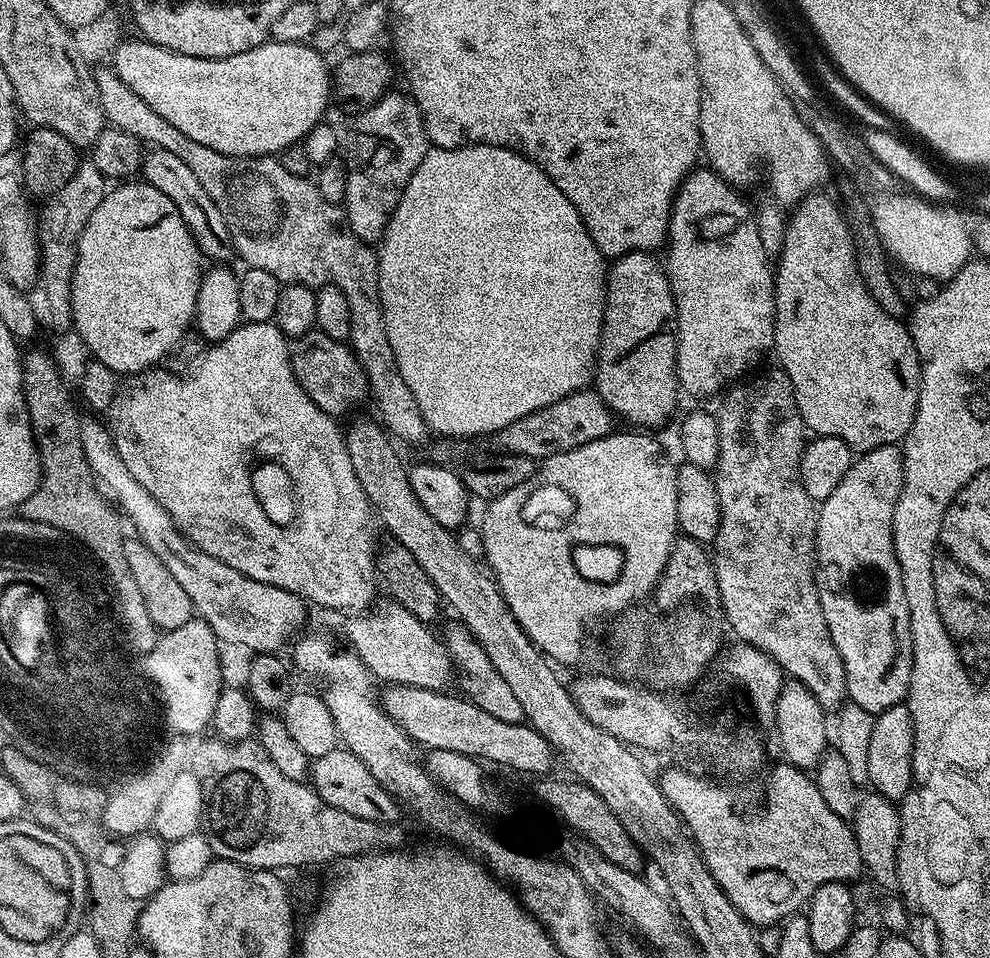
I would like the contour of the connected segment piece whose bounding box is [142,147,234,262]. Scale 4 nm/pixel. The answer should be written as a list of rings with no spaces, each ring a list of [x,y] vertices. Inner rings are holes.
[[[157,147],[145,151],[142,156],[142,180],[154,186],[154,190],[162,190],[162,194],[166,194],[166,198],[178,206],[178,214],[182,214],[182,222],[186,222],[201,257],[208,259],[209,256],[212,262],[228,262],[228,259],[233,259],[230,229],[226,226],[226,218],[222,218],[222,210],[214,206],[210,194],[206,194],[194,170],[190,170],[190,166],[186,166],[178,154],[170,154],[170,150]]]

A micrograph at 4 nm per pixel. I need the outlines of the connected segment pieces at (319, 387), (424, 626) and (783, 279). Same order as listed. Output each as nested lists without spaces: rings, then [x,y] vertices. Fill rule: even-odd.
[[[319,330],[307,332],[291,345],[292,373],[296,381],[306,390],[311,400],[333,418],[341,418],[351,408],[356,408],[369,399],[368,379],[358,362],[356,353],[345,341],[335,340]]]
[[[393,600],[386,602],[371,612],[348,618],[344,628],[347,643],[381,683],[422,686],[436,691],[447,689],[452,676],[454,678],[454,665],[443,641],[432,634],[427,623],[410,614],[402,605]]]
[[[824,194],[810,195],[795,205],[793,212],[796,213],[793,216],[791,213],[784,229],[784,245],[774,264],[774,279],[776,282],[776,325],[774,326],[774,338],[772,339],[774,356],[780,359],[779,367],[790,378],[796,405],[804,419],[805,429],[816,436],[842,438],[852,447],[853,453],[863,454],[887,444],[899,445],[908,435],[909,430],[912,429],[912,423],[916,417],[918,398],[920,397],[920,355],[914,346],[912,335],[909,334],[907,327],[897,317],[886,314],[886,310],[882,310],[882,306],[878,306],[878,302],[874,302],[874,298],[870,298],[870,294],[858,274],[852,232],[848,229],[848,221],[841,205],[837,201],[835,204],[828,196],[820,195]]]

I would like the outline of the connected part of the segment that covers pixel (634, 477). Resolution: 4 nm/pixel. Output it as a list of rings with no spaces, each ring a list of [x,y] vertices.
[[[640,430],[613,431],[610,436],[603,436],[594,442],[586,442],[586,446],[574,446],[574,450],[566,450],[562,454],[554,454],[543,461],[538,468],[540,484],[553,484],[569,492],[576,504],[584,504],[588,512],[594,512],[590,544],[609,544],[620,548],[624,556],[621,576],[613,584],[595,584],[580,577],[568,582],[538,582],[538,566],[542,564],[518,564],[518,548],[502,548],[518,544],[518,516],[522,516],[522,506],[526,496],[533,489],[531,483],[518,486],[497,500],[487,501],[484,521],[478,524],[480,541],[484,544],[483,559],[488,560],[487,567],[500,587],[506,606],[514,614],[514,618],[522,626],[536,647],[557,665],[565,664],[568,668],[576,668],[592,652],[592,636],[600,632],[600,620],[608,620],[611,616],[619,617],[629,611],[639,600],[653,595],[659,576],[666,566],[671,548],[678,537],[678,484],[676,482],[677,465],[668,461],[666,453],[660,449],[655,435],[645,434]]]

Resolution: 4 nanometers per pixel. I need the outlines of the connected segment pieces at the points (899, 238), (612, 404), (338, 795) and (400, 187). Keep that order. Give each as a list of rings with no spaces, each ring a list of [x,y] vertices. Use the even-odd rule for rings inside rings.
[[[912,192],[883,195],[870,213],[872,225],[889,257],[900,262],[913,275],[939,282],[952,279],[971,259],[974,250],[972,228],[965,216],[952,204],[937,204]],[[890,195],[890,196],[888,196]]]
[[[631,252],[619,257],[607,269],[608,296],[604,300],[604,325],[600,335],[600,348],[596,351],[594,391],[612,411],[613,417],[625,420],[625,425],[640,430],[656,430],[672,416],[676,408],[676,303],[670,290],[665,265],[656,261],[650,252]]]
[[[343,746],[313,759],[310,784],[327,805],[334,806],[343,813],[380,823],[395,823],[399,819],[400,806],[394,795],[378,783],[357,755]]]
[[[389,90],[359,115],[352,128],[352,149],[346,155],[348,181],[342,207],[348,213],[354,234],[372,246],[384,236],[414,170],[418,170],[430,145],[420,105],[407,91]]]

